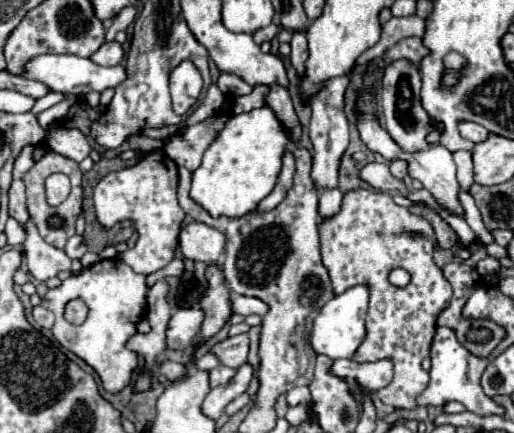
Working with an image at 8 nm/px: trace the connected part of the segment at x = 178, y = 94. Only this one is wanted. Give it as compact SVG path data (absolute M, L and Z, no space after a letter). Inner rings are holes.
M183 60L177 68L171 70L171 98L173 98L173 112L183 116L201 94L201 74L197 68Z

